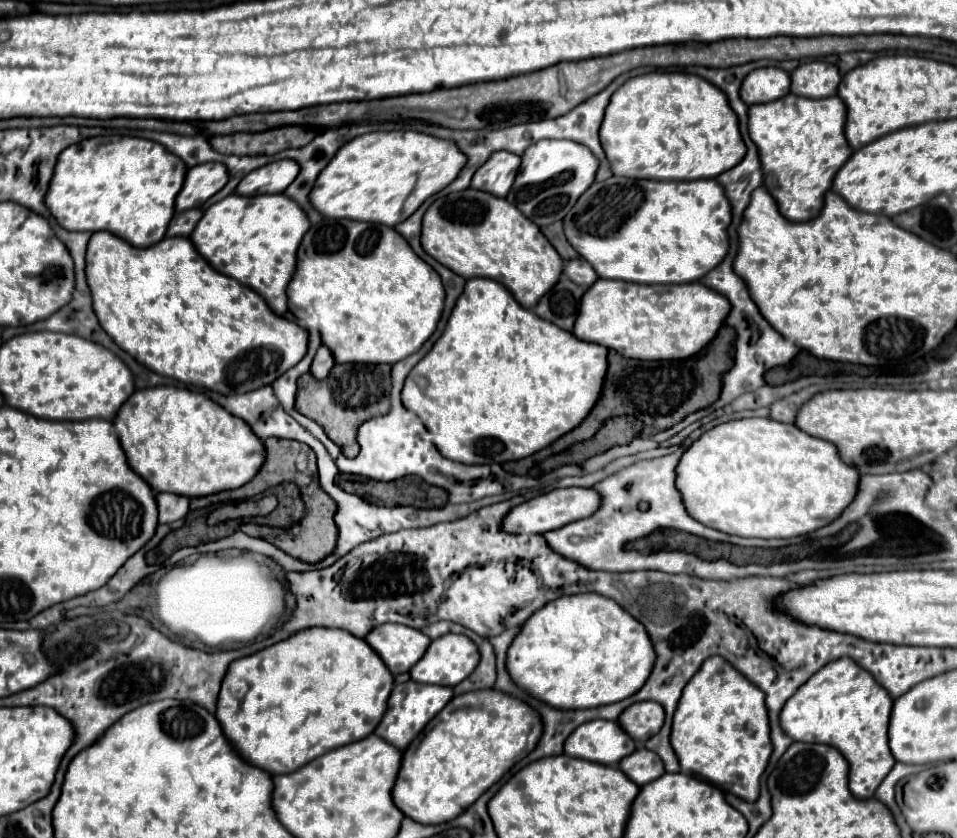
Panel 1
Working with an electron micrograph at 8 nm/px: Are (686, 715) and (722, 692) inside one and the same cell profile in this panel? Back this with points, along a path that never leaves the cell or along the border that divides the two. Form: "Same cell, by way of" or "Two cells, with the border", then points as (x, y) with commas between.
Same cell, by way of (687, 709), (703, 709)

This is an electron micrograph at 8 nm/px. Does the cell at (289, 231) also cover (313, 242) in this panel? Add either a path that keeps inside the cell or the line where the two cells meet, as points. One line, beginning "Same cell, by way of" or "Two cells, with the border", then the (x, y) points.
Two cells, with the border (288, 309), (287, 286), (296, 268), (298, 247), (311, 225)

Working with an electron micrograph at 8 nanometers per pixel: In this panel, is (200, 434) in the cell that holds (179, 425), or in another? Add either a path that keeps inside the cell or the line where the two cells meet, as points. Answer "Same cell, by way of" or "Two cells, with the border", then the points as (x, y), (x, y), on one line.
Same cell, by way of (186, 436)

